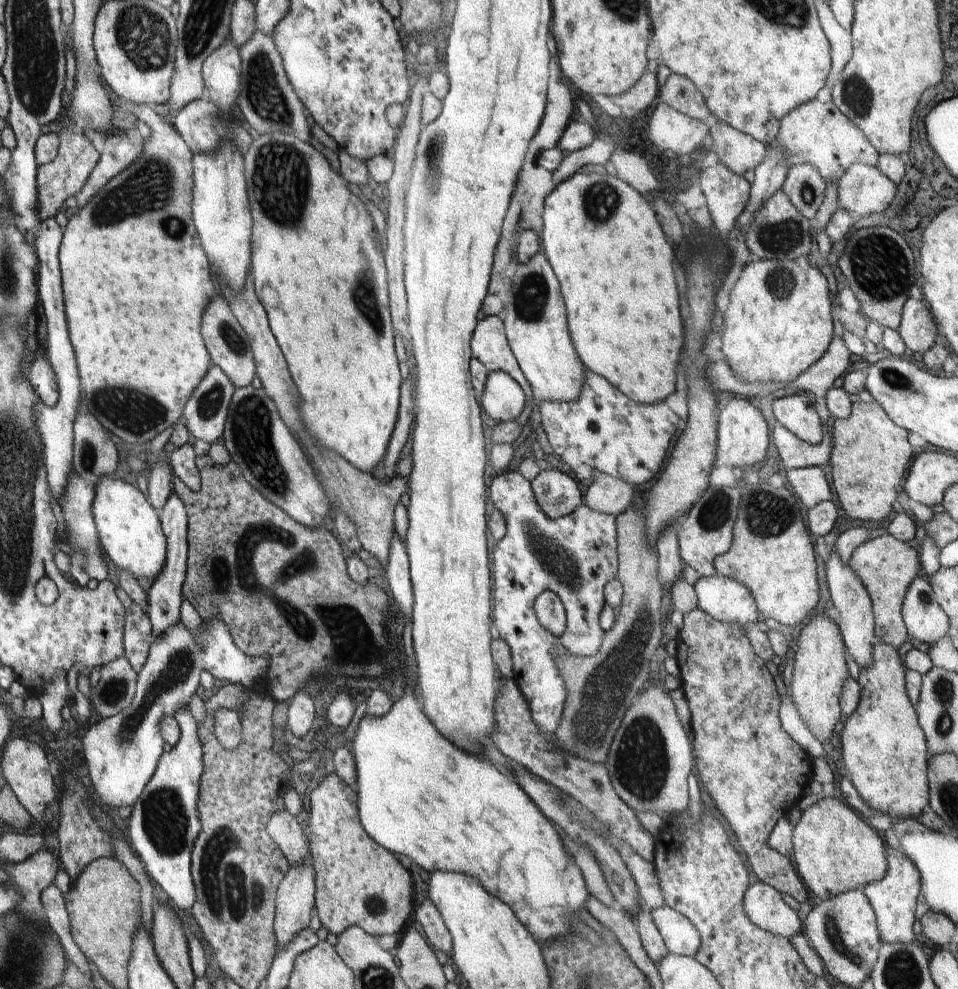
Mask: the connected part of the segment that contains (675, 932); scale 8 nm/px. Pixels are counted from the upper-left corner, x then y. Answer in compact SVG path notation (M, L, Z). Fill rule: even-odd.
M665 904L661 908L649 910L649 912L651 912L651 920L657 926L669 954L695 958L695 954L701 946L701 936L697 932L697 928L693 928L693 924L683 914L679 914L677 910L673 910Z

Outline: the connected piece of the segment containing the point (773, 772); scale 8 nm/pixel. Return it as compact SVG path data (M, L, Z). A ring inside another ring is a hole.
M695 608L683 616L675 640L677 668L681 670L679 680L683 682L681 688L689 706L695 738L693 758L705 792L731 826L739 850L745 852L759 882L781 894L789 894L799 904L807 902L807 888L793 868L793 862L769 848L767 838L779 818L787 816L807 792L811 758L779 726L777 710L781 700L763 660L747 640L747 626L723 624Z

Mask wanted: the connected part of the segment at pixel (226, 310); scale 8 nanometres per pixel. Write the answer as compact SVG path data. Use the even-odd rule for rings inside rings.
M217 294L209 302L209 306L205 308L205 312L201 316L201 328L199 328L199 332L201 332L205 350L209 352L209 358L213 362L213 366L217 366L221 372L225 372L225 376L231 380L231 384L235 386L235 390L241 390L241 388L251 386L251 380L255 376L253 352L251 352L249 340L247 340L241 324L233 316L229 304L225 302L225 298L221 294Z

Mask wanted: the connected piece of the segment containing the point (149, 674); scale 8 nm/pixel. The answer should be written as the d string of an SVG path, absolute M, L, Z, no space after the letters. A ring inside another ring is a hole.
M211 620L203 626L201 632L201 640L203 646L199 646L193 636L181 626L181 622L173 628L169 628L163 636L159 636L151 648L149 648L149 656L147 662L143 664L141 672L137 674L137 688L135 688L135 696L129 708L125 708L121 714L113 716L113 718L105 718L99 720L97 724L89 726L89 732L81 734L81 754L87 766L87 776L91 780L91 788L95 790L95 800L97 804L105 804L109 808L131 808L135 804L135 800L139 798L139 794L143 792L145 784L151 780L151 776L155 774L155 768L159 764L159 758L163 754L163 738L159 734L159 722L167 716L173 716L173 712L187 708L191 696L195 694L197 686L199 686L199 674L201 672L209 672L213 678L219 680L227 680L231 684L241 684L245 690L253 690L253 692L263 692L265 690L265 678L267 678L267 668L269 664L263 662L261 658L249 658L245 656L231 640L229 628L221 622L221 620Z

